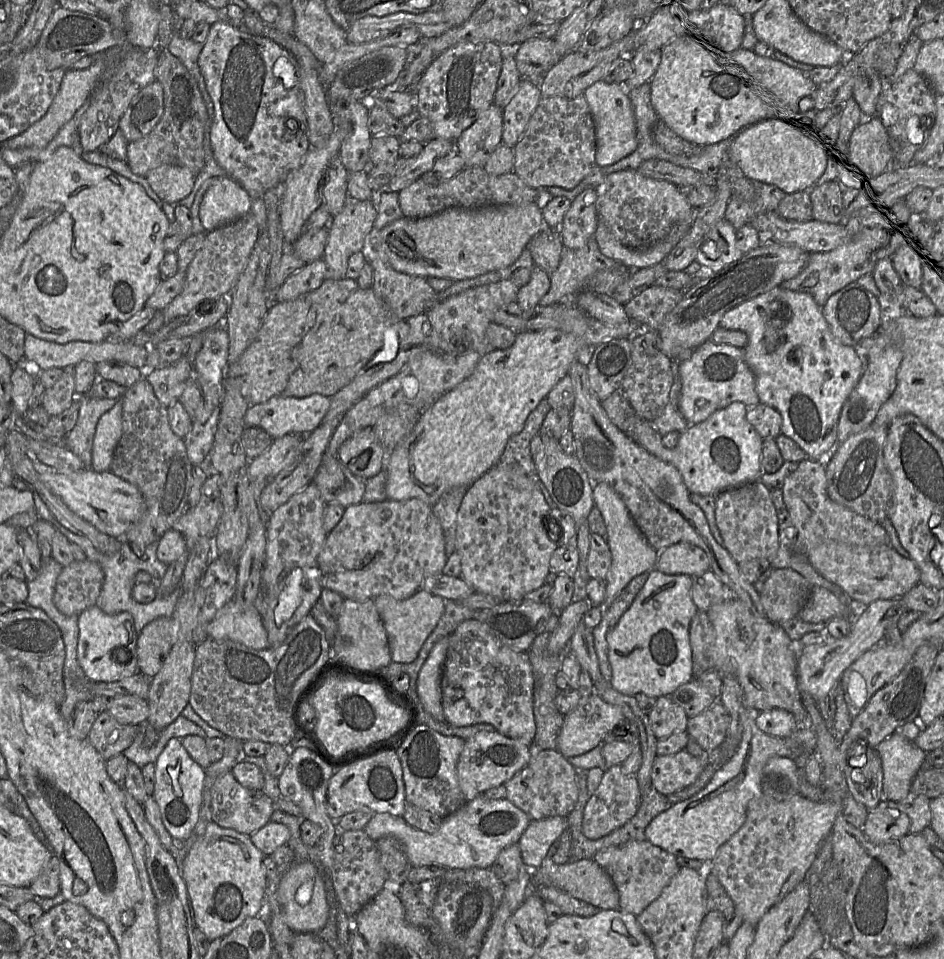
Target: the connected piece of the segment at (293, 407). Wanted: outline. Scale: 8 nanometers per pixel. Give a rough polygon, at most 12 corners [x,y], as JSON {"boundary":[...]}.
{"boundary":[[275,396],[250,405],[246,426],[274,439],[307,435],[331,398]]}

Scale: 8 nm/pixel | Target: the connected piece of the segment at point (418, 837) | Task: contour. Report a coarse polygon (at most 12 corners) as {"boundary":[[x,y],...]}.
{"boundary":[[478,795],[432,834],[374,814],[363,830],[411,866],[489,868],[530,817]]}

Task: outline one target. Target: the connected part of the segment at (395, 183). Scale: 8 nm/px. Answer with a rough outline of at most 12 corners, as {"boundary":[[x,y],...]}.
{"boundary":[[433,138],[415,157],[366,171],[376,195],[399,193],[456,152]]}

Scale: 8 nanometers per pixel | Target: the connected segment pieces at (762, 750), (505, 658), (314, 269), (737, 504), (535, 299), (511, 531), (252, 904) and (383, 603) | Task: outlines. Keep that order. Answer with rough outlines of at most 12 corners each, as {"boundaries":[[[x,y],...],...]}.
{"boundaries":[[[760,731],[742,739],[701,790],[653,818],[646,840],[702,861],[744,824],[767,760],[813,753]],[[467,619],[441,676],[448,724],[531,747],[528,654]],[[323,259],[286,279],[276,302],[290,301],[316,290],[328,277]],[[760,481],[716,495],[721,545],[734,562],[779,548],[776,511]],[[533,267],[515,303],[527,322],[550,288],[550,276]],[[498,461],[457,512],[461,578],[521,602],[557,545],[535,474]],[[210,821],[180,860],[209,941],[265,917],[264,856]],[[422,588],[374,599],[392,662],[411,663],[441,618],[444,598]]]}

